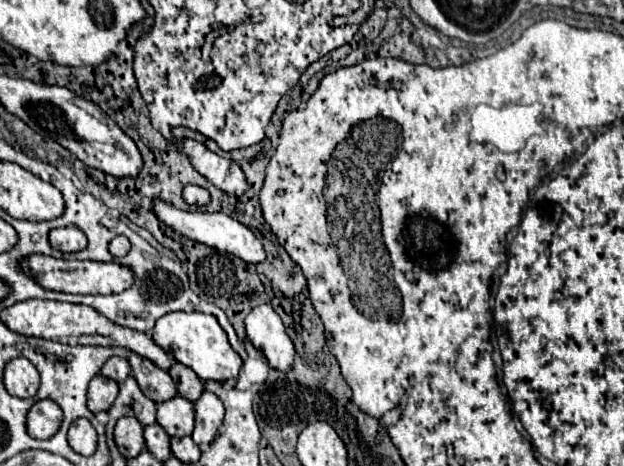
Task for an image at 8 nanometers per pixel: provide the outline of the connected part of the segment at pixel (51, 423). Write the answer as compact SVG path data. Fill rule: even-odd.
M44 399L32 405L32 409L28 411L28 433L34 439L50 439L56 435L56 431L60 429L64 413L60 411L60 407L52 401L52 399Z

